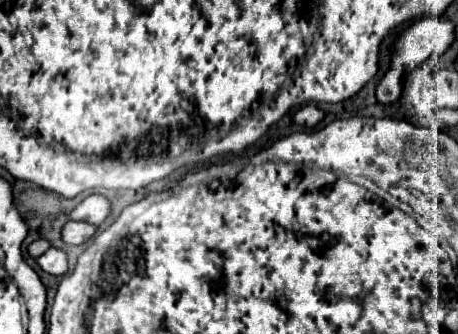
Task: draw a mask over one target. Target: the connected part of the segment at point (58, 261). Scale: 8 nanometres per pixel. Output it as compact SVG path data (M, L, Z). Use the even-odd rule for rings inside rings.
M51 247L41 257L37 257L39 267L51 275L63 275L67 271L67 255L61 249Z

